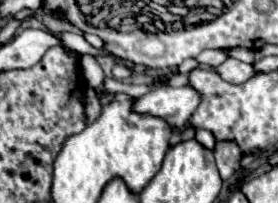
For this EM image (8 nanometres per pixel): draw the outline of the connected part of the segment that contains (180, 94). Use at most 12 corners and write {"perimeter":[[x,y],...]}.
{"perimeter":[[164,86],[134,102],[140,114],[164,118],[170,142],[200,100],[192,86]]}

